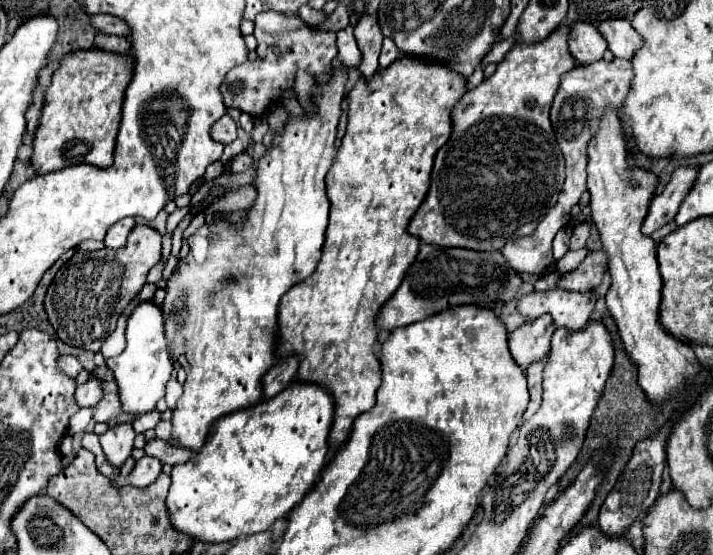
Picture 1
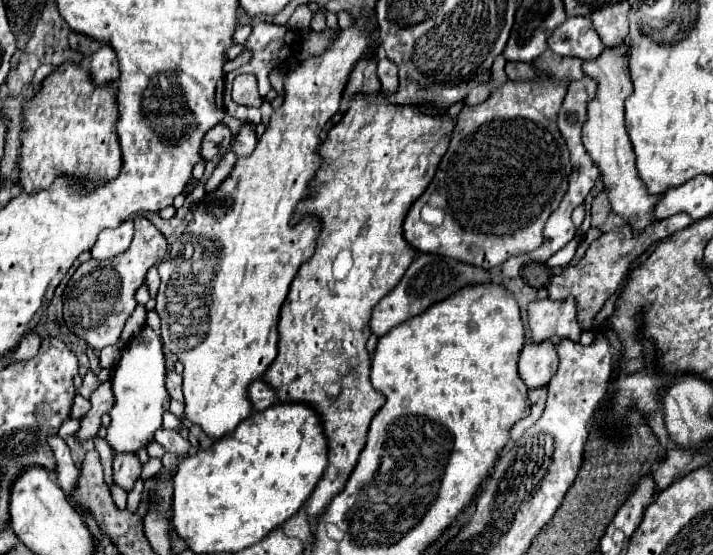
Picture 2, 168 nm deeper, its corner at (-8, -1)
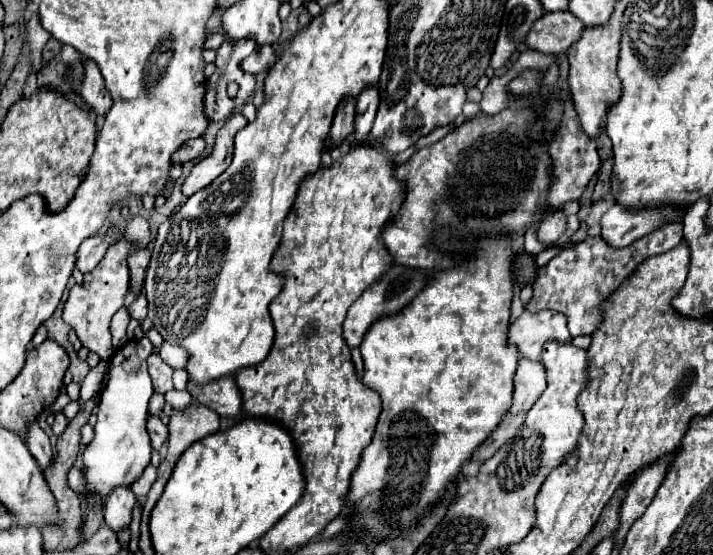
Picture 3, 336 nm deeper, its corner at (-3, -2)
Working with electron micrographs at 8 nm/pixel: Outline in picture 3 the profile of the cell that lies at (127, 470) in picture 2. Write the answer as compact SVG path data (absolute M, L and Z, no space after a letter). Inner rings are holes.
M118 487L108 495L104 505L104 525L110 527L114 533L120 533L130 527L132 509L136 505L136 497L130 487Z

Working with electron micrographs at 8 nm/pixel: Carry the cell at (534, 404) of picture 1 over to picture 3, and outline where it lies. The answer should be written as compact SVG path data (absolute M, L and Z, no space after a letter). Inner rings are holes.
M520 413L520 415L514 415L514 417L502 417L502 421L498 423L498 427L494 429L494 433L472 453L472 461L486 461L486 459L490 459L502 445L506 445L506 443L510 443L516 435L518 435L518 431L520 431L520 427L522 427L522 423L524 423L524 415L526 413Z

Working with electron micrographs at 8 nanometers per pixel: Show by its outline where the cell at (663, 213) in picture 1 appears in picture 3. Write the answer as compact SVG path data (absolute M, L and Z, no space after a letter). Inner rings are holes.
M668 223L624 249L612 249L600 237L588 237L584 243L560 251L538 271L538 277L532 285L534 295L524 307L528 311L542 311L542 309L560 311L568 317L568 329L572 337L592 335L604 319L604 313L600 311L602 303L620 287L620 283L644 259L666 253L680 243L682 243L682 223Z

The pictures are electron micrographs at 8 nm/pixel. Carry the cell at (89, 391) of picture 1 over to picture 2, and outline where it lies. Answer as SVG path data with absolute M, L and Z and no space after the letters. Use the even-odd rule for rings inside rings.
M81 394L75 396L75 404L73 404L73 418L81 418L85 412L89 412L91 402L87 398L83 398Z

